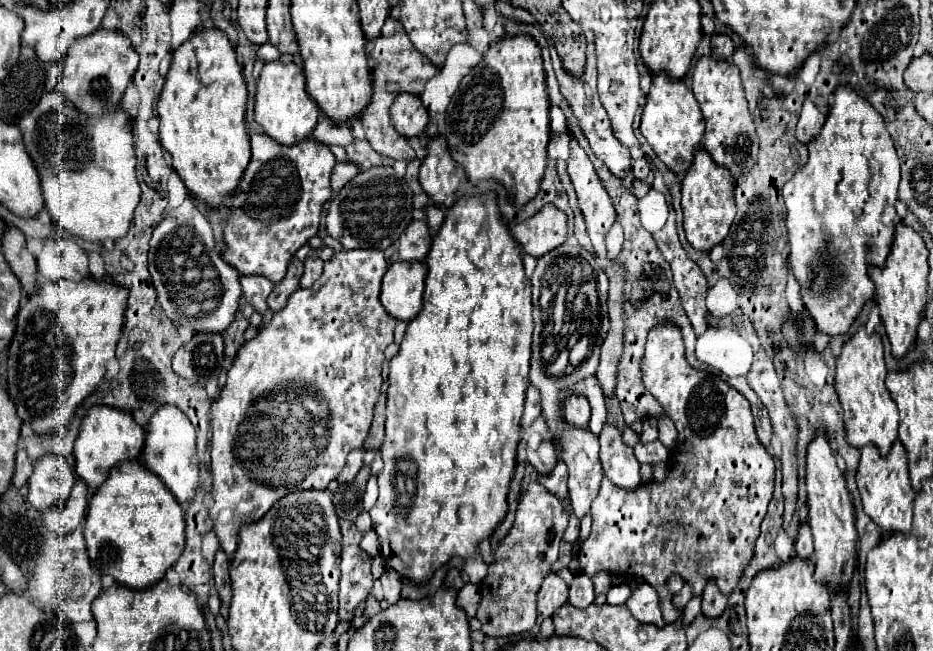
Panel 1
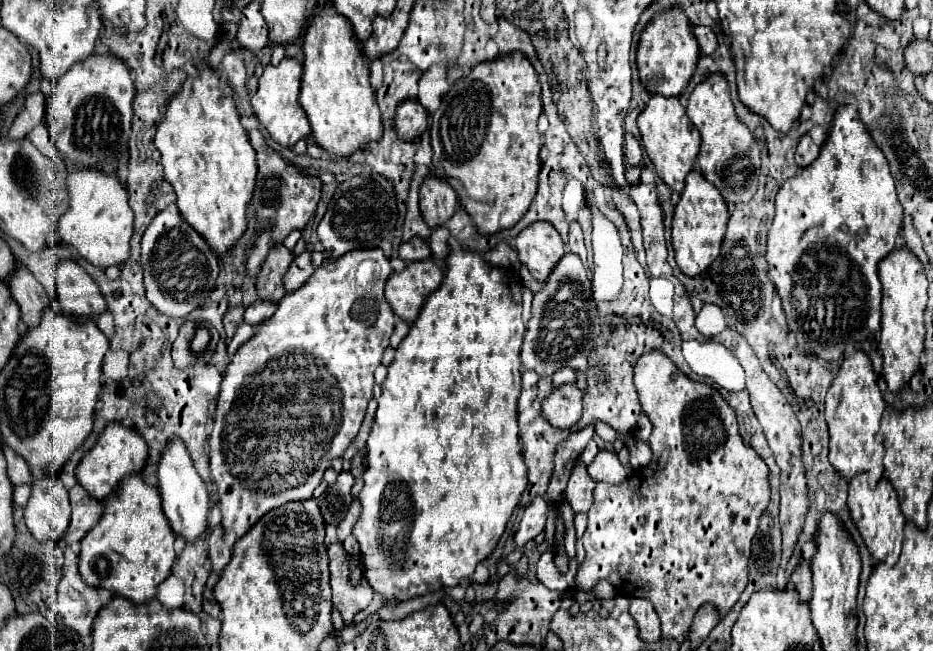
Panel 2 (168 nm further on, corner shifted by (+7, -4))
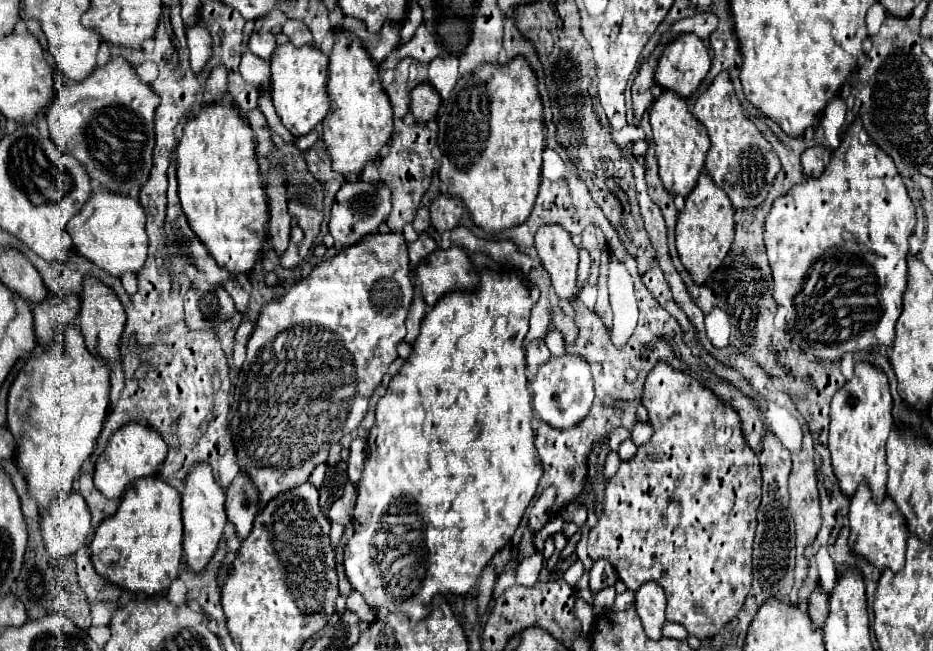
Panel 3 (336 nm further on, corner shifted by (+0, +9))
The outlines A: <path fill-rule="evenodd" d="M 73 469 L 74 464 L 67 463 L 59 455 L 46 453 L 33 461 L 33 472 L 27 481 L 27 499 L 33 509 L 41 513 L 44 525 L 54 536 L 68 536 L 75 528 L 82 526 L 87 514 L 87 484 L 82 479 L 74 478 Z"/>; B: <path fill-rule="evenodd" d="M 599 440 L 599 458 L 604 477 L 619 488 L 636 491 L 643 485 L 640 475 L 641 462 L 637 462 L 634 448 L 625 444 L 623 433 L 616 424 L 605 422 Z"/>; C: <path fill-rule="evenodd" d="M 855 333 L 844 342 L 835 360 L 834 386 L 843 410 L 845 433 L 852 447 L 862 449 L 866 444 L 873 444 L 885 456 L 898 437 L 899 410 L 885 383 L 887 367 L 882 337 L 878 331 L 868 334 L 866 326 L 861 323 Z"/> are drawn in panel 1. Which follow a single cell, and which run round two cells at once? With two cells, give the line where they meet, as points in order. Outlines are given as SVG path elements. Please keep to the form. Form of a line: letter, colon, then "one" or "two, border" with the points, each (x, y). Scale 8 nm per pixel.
A: two, border (76, 480), (61, 506), (54, 504), (40, 512)
B: one
C: one

